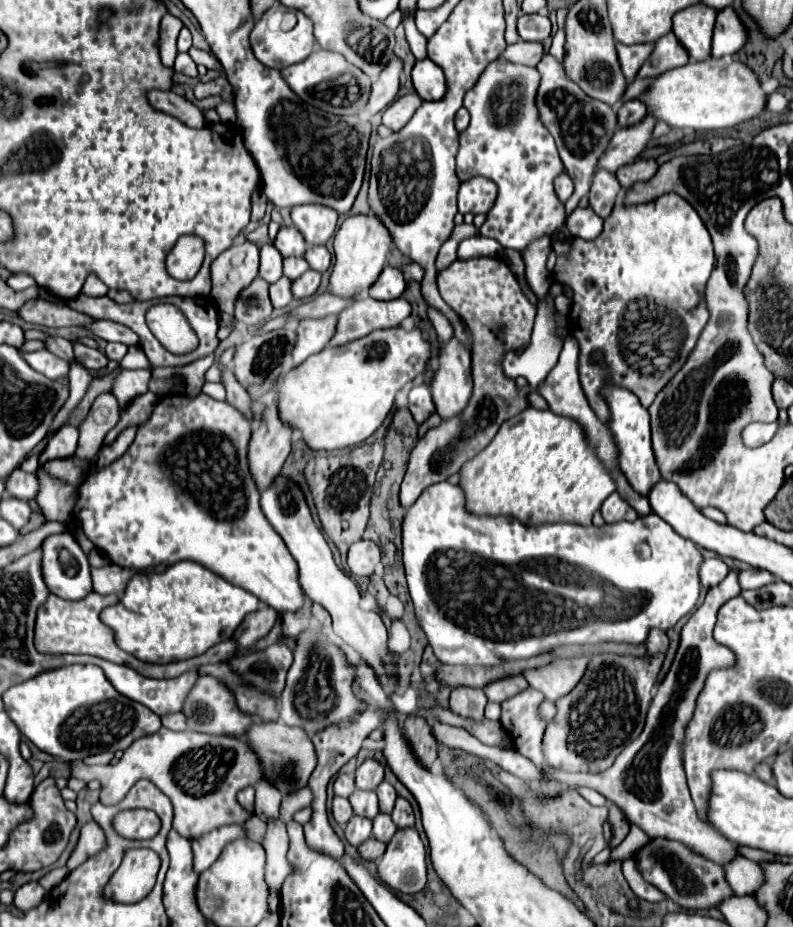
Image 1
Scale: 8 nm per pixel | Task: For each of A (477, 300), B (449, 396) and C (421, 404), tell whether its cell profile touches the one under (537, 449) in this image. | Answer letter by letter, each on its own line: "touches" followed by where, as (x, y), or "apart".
A: touches (492, 438)
B: apart
C: apart

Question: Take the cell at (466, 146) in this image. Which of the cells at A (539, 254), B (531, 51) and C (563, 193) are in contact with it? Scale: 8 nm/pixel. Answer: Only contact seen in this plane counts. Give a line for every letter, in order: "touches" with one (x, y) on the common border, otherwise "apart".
A: touches (536, 238)
B: touches (517, 63)
C: touches (555, 191)

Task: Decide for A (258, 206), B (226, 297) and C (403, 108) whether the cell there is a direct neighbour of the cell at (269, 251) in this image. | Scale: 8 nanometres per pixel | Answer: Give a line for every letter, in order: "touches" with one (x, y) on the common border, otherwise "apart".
A: apart
B: touches (259, 261)
C: apart

